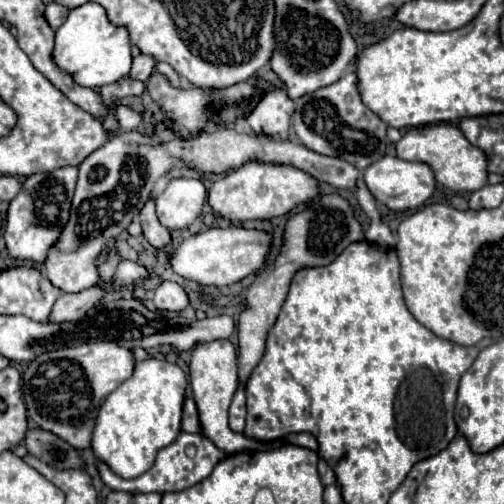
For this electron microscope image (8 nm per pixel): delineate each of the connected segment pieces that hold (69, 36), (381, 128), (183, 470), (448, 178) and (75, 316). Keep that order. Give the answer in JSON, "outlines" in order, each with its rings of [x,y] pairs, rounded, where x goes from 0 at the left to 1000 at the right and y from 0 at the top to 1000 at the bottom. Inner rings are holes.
{"outlines":[[[[175,4],[139,20],[131,44],[111,60],[111,87],[103,103],[107,127],[143,151],[143,159],[171,175],[202,175],[254,151],[262,131],[258,79],[250,56],[218,48],[210,20],[198,8]]],[[[702,139],[687,143],[671,163],[643,171],[619,187],[599,190],[587,206],[583,226],[583,250],[587,250],[587,274],[599,290],[643,306],[679,313],[694,325],[702,325],[710,337],[730,333],[766,302],[766,242],[754,238],[722,202],[714,198],[710,179],[710,151]],[[675,274],[690,274],[675,278]]],[[[357,857],[353,869],[337,885],[329,885],[329,889],[321,889],[313,897],[313,909],[310,909],[306,925],[294,937],[286,937],[282,944],[274,944],[274,948],[246,952],[246,948],[230,944],[210,921],[198,921],[194,933],[198,933],[202,956],[210,964],[218,964],[222,972],[242,972],[242,976],[258,976],[258,980],[294,980],[294,976],[329,980],[329,976],[353,976],[353,972],[365,972],[365,968],[377,968],[377,964],[393,960],[397,952],[405,952],[409,944],[417,944],[421,929],[437,913],[444,913],[444,905],[452,905],[452,901],[440,897],[440,893],[433,893],[409,865]]],[[[857,246],[813,254],[798,278],[786,286],[786,306],[810,321],[841,321],[861,337],[865,361],[901,381],[940,381],[968,365],[968,321],[952,294],[937,290],[909,250],[897,246]]],[[[202,567],[175,571],[155,583],[119,583],[111,595],[95,639],[99,643],[123,643],[123,639],[151,639],[159,635],[190,599],[198,599],[206,587]]]]}

